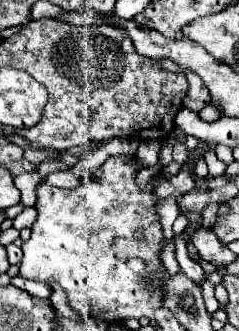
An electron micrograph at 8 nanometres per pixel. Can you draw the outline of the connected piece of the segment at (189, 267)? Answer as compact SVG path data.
M181 235L175 236L176 258L181 270L185 275L196 283L201 283L204 280L204 271L201 265L193 261L187 250L187 243L182 240Z

